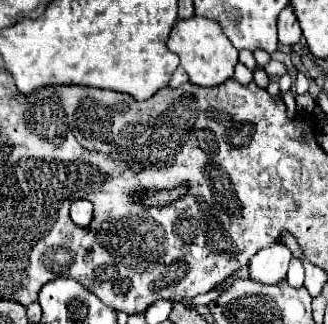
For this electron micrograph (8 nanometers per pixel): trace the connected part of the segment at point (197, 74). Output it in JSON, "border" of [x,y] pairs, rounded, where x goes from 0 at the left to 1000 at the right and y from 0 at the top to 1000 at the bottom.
{"border":[[[585,52],[573,65],[543,65],[512,114],[512,151],[549,176],[549,201],[567,213],[579,256],[610,269],[659,269],[713,231],[726,194],[720,145],[683,114],[677,83],[659,65],[622,52]]]}

